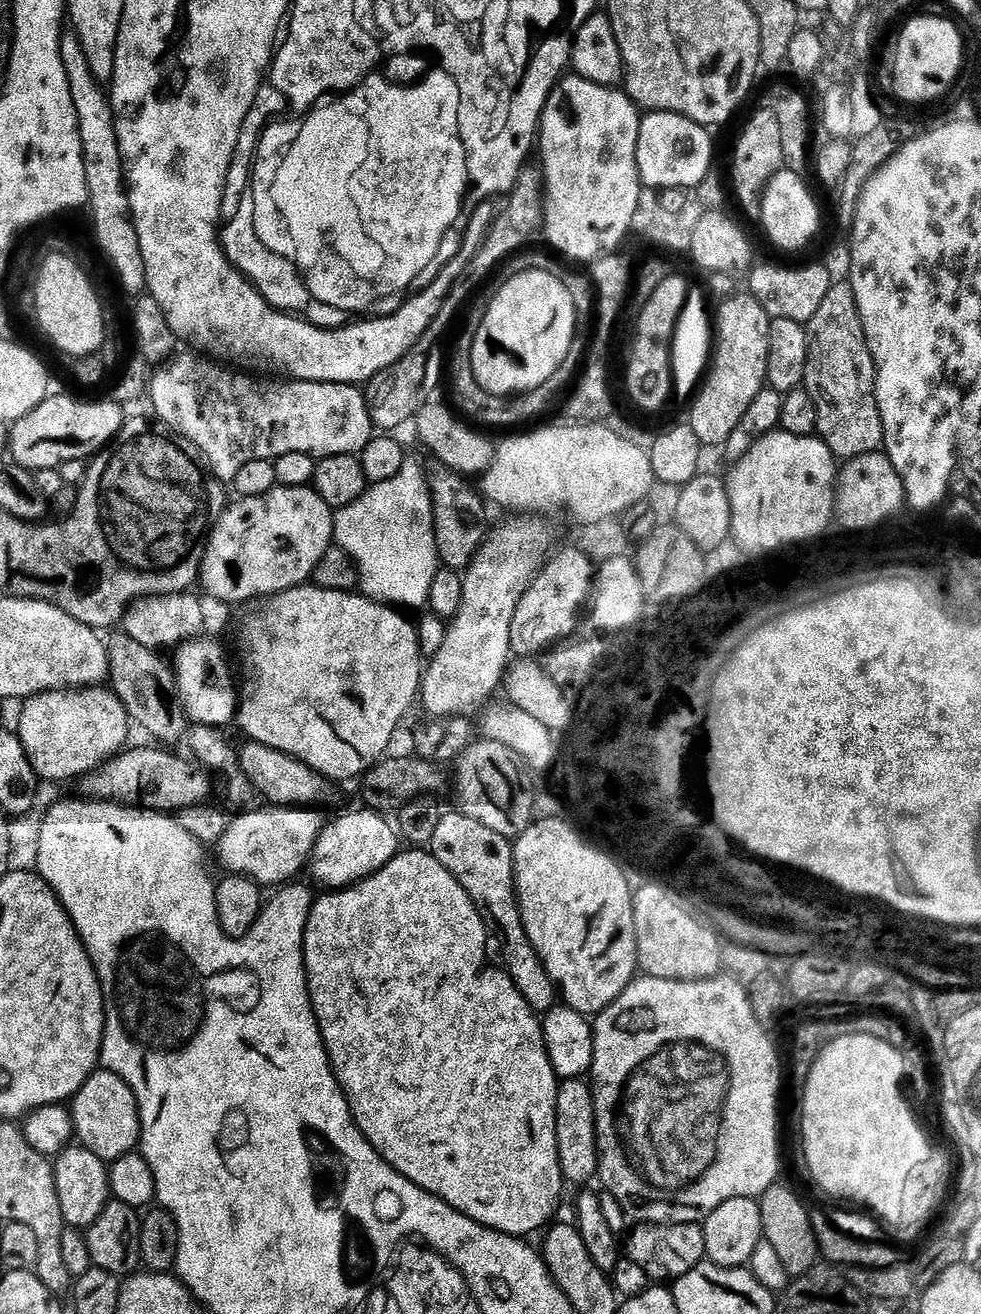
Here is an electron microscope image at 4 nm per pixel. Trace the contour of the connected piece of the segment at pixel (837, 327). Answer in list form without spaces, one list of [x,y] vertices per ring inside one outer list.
[[[832,283],[826,298],[822,298],[822,306],[818,306],[814,318],[808,320],[806,327],[808,357],[802,387],[809,392],[817,408],[816,432],[820,439],[826,441],[836,457],[844,462],[862,454],[881,451],[884,447],[884,427],[876,397],[876,363],[864,333],[862,318],[858,314],[851,283]]]

